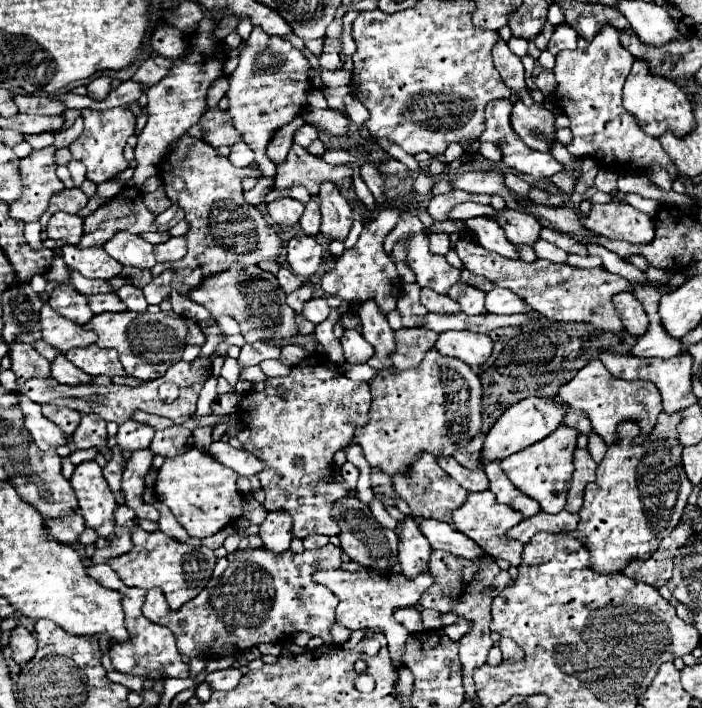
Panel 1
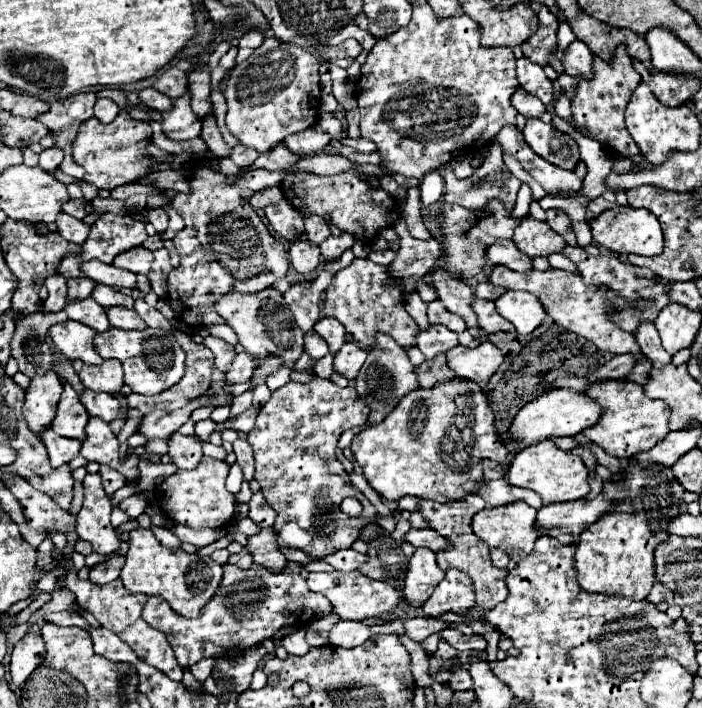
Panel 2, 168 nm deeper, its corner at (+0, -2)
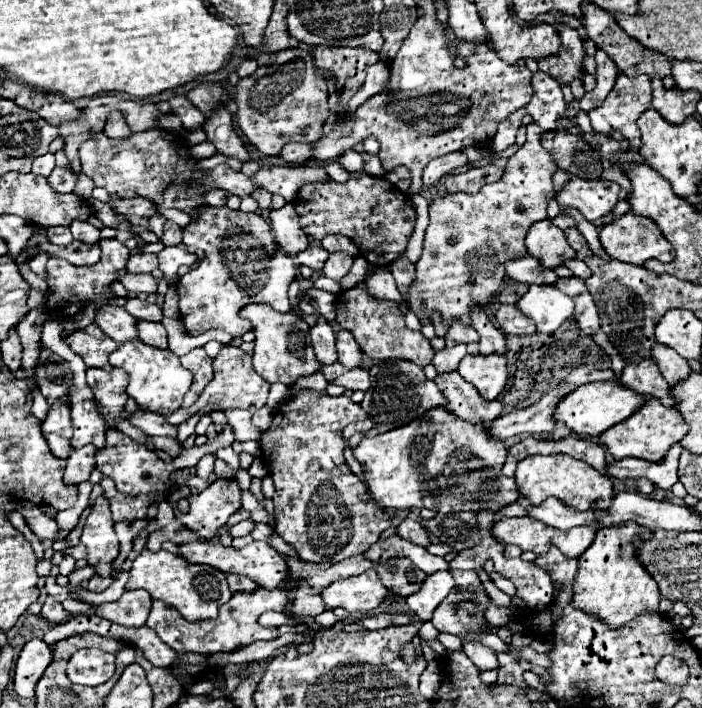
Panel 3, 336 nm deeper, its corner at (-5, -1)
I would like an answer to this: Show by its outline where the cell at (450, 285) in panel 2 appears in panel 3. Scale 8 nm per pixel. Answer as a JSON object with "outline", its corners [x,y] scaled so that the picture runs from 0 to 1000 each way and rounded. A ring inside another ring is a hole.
{"outline":[[[675,438],[672,441],[672,460],[684,472],[684,500],[698,503],[698,500],[721,500],[721,480],[712,466],[704,463],[704,458],[695,452],[695,444],[689,438]]]}

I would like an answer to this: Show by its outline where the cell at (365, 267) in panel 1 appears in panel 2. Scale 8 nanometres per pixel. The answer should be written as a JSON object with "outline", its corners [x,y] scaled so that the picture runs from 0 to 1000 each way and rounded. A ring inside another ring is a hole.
{"outline":[[[503,366],[503,371],[483,386],[477,386],[472,403],[463,408],[466,422],[460,428],[460,442],[483,451],[494,470],[517,490],[531,490],[531,473],[546,468],[557,473],[571,490],[588,490],[594,473],[594,456],[574,436],[574,405],[554,388],[551,377],[537,374],[526,366]]]}

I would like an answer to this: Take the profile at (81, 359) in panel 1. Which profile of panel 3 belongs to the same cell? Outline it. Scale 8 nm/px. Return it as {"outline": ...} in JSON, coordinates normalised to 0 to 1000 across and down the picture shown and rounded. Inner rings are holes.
{"outline":[[[125,520],[123,525],[125,545],[134,551],[137,568],[142,573],[142,582],[148,585],[148,593],[157,605],[165,605],[165,593],[174,588],[179,576],[179,540],[182,528],[171,520],[160,523],[142,523],[142,520]]]}

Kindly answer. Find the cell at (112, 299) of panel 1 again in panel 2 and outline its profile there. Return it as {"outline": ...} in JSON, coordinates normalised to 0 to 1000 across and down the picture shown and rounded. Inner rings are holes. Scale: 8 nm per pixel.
{"outline":[[[152,434],[150,442],[155,445],[155,453],[161,462],[172,462],[172,465],[207,465],[209,459],[204,456],[204,451],[181,434]]]}

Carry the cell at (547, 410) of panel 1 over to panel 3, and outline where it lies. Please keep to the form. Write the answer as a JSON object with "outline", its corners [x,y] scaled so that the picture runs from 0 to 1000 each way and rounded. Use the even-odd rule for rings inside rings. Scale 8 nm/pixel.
{"outline":[[[883,537],[843,540],[843,542],[832,542],[832,545],[821,548],[815,556],[809,556],[795,571],[792,593],[803,596],[823,616],[855,616],[860,607],[872,605],[875,599],[883,599],[892,590],[897,590],[920,565],[923,565],[923,559],[892,548]]]}

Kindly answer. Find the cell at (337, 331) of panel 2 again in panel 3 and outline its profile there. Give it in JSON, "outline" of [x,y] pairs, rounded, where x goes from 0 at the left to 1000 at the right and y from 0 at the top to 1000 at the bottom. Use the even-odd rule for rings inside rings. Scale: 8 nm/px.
{"outline":[[[496,466],[481,469],[479,492],[481,492],[481,511],[487,511],[487,517],[493,517],[496,523],[516,520],[516,494]]]}

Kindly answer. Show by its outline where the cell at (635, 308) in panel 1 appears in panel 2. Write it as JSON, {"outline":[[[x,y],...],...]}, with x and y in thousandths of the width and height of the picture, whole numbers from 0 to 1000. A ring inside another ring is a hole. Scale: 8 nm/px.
{"outline":[[[913,456],[913,462],[907,462],[905,479],[907,479],[916,501],[927,507],[930,518],[944,518],[956,510],[956,501],[947,499],[947,493],[942,490],[942,479],[939,479],[939,470],[930,456]]]}

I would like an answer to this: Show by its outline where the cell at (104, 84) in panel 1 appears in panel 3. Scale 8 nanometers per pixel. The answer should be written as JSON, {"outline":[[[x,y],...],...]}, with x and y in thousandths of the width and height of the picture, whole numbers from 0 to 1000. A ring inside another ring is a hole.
{"outline":[[[160,158],[154,164],[148,189],[157,192],[157,195],[182,195],[188,189],[188,184],[182,181],[182,175],[179,175],[179,169],[177,169],[177,164],[171,158]]]}

